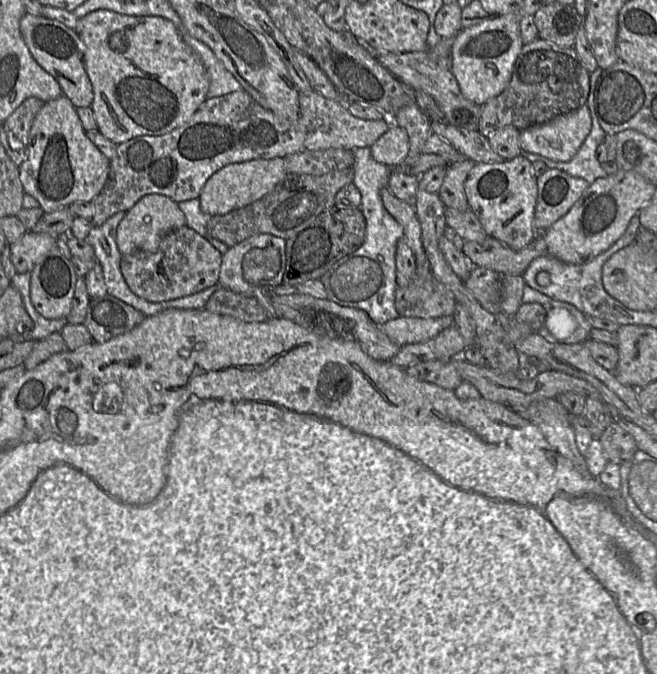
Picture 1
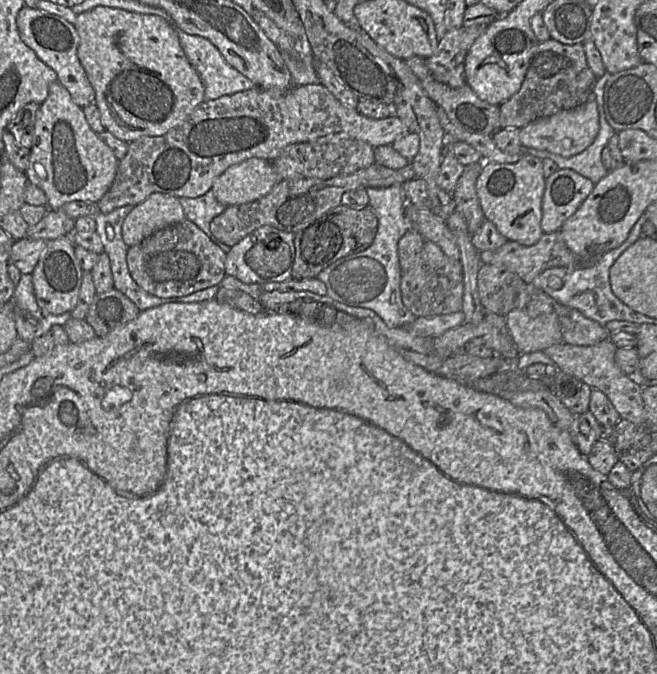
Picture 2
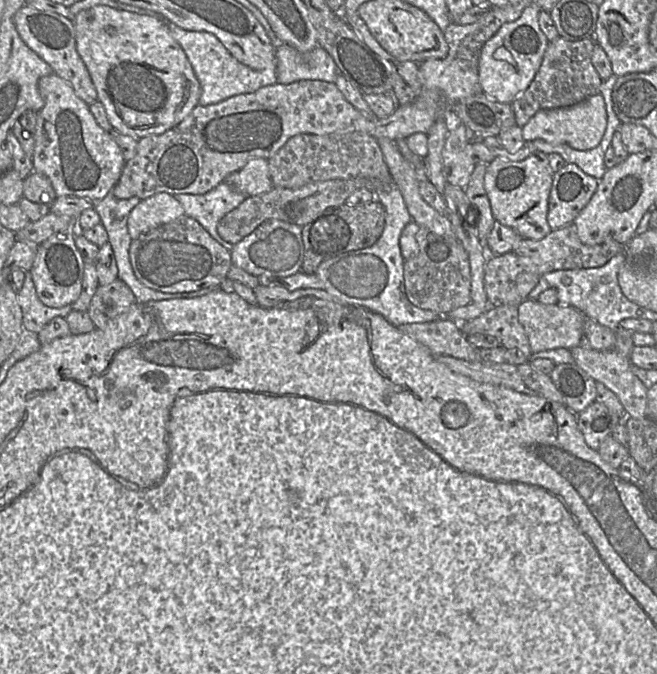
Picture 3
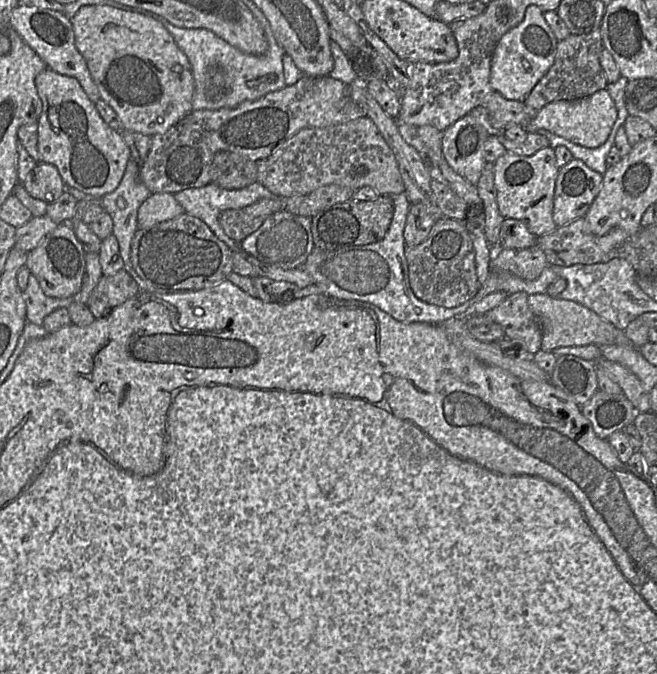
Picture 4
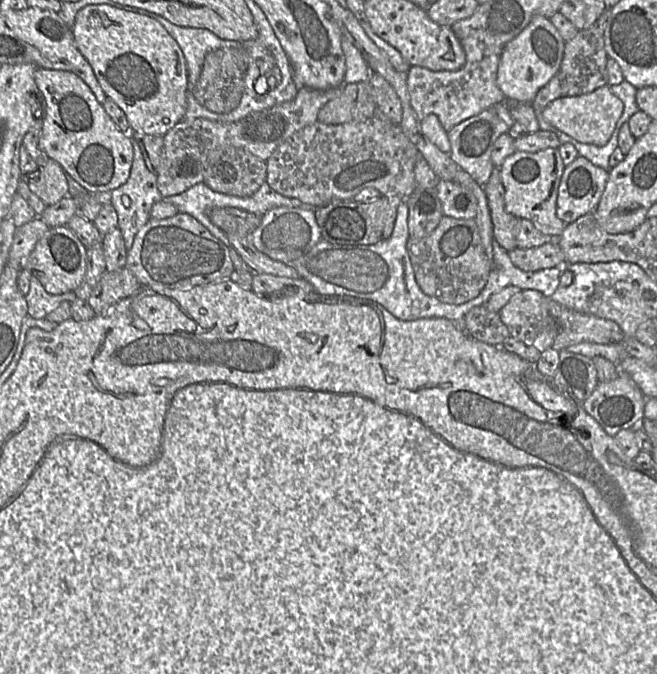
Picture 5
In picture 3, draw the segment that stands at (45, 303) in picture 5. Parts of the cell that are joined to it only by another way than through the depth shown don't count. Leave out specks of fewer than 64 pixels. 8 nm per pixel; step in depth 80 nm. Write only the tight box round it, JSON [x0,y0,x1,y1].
[17,272,72,334]

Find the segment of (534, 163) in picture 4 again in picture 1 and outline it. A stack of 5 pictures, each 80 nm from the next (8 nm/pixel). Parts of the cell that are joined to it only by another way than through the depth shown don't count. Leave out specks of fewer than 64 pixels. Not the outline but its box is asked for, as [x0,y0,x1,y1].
[464,154,538,250]

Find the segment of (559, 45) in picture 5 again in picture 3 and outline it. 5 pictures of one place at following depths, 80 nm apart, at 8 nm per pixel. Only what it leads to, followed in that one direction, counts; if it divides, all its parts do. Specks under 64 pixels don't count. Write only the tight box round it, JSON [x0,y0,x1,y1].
[479,4,550,104]

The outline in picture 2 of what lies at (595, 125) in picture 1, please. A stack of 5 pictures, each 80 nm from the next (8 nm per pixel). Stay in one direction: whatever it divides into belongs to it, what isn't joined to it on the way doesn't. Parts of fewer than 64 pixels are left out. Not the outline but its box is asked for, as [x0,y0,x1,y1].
[523,116,616,184]

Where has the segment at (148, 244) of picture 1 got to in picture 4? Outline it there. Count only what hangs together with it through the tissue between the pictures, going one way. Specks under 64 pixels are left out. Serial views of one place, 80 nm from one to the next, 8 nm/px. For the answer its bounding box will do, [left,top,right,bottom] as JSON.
[137,193,185,230]

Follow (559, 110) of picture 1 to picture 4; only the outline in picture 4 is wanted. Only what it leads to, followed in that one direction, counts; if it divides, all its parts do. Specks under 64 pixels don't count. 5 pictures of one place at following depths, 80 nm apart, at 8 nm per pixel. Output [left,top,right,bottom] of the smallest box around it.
[523,28,608,120]

